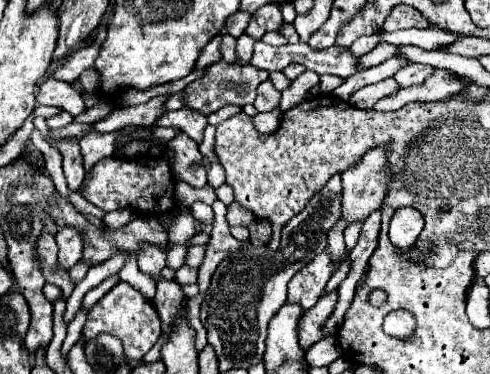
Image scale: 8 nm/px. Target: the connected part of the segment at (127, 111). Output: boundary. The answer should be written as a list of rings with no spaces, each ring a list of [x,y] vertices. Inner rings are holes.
[[[158,95],[140,105],[114,107],[114,111],[108,117],[92,123],[92,131],[112,133],[112,131],[120,131],[126,127],[152,127],[164,115],[166,99],[168,95]]]

